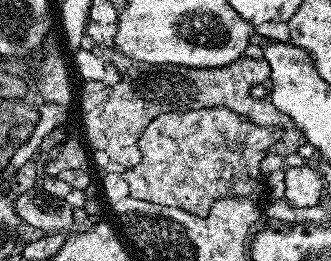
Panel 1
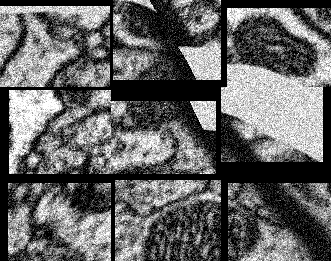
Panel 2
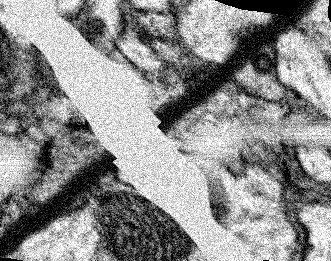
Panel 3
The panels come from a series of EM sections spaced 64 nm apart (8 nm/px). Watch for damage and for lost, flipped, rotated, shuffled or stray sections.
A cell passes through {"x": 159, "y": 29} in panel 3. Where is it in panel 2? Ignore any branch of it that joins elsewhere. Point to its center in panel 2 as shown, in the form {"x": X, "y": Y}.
{"x": 199, "y": 21}

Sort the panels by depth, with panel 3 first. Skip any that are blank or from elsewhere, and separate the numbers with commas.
3, 1, 2

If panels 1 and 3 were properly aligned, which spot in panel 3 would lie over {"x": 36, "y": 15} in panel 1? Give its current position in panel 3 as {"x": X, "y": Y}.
{"x": 11, "y": 42}

